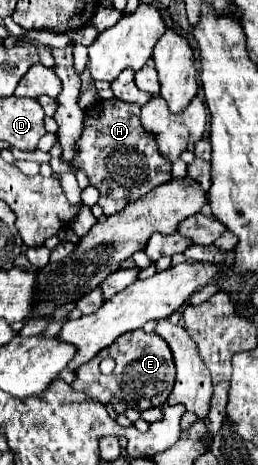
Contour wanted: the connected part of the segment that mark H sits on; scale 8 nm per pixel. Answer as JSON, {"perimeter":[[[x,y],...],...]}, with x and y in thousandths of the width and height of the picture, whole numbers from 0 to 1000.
{"perimeter":[[[461,213],[376,217],[329,247],[329,277],[306,299],[306,325],[283,363],[322,363],[345,394],[391,419],[484,432],[531,432],[609,398],[663,389],[663,351],[616,329],[601,295],[547,273],[539,230]]]}

